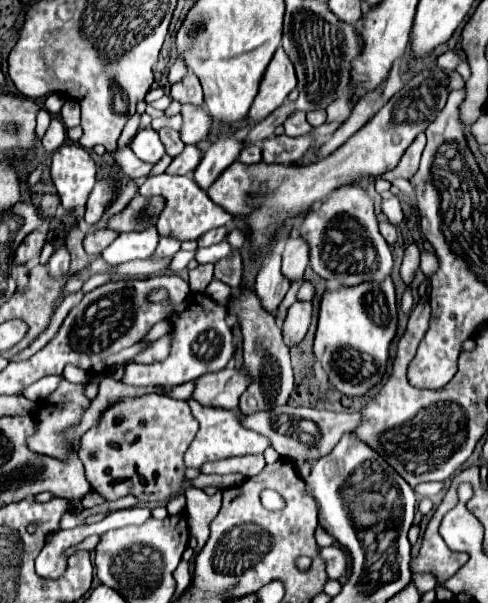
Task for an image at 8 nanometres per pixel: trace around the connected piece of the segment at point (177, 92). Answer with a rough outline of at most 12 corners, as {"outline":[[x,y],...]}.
{"outline":[[196,74],[172,84],[170,96],[182,104],[202,104]]}

